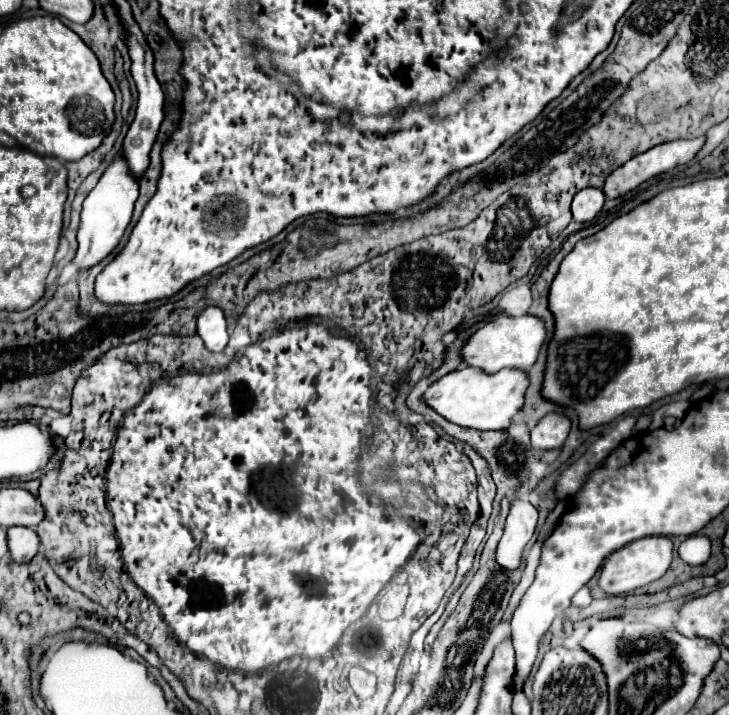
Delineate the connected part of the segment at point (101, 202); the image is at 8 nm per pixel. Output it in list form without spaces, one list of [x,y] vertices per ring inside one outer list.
[[[114,156],[112,164],[104,170],[98,184],[86,196],[80,214],[80,230],[78,230],[78,252],[74,264],[80,270],[88,270],[90,266],[104,260],[120,242],[124,230],[128,228],[134,212],[134,202],[138,198],[138,178],[128,168],[128,160],[124,156]]]

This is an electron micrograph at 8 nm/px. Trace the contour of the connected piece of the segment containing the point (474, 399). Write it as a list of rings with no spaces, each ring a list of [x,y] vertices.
[[[464,366],[434,382],[424,394],[424,398],[428,406],[432,406],[440,416],[454,424],[474,430],[504,430],[522,410],[528,386],[530,378],[524,370],[500,370],[488,374],[480,368]]]

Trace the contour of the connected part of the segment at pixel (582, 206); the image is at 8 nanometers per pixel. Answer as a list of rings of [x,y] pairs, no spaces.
[[[584,188],[572,200],[574,222],[590,222],[604,204],[604,192],[598,188]]]

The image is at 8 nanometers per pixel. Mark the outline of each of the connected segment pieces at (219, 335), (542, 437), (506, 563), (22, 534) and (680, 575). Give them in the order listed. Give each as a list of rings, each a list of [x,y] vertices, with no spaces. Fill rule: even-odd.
[[[208,306],[198,316],[198,336],[204,340],[204,346],[212,352],[222,352],[228,344],[228,326],[224,320],[224,312],[220,308]]]
[[[548,412],[532,430],[530,430],[530,438],[532,438],[532,446],[534,448],[542,448],[542,450],[552,450],[552,448],[560,448],[568,436],[572,428],[572,422],[568,416],[560,414],[560,412]]]
[[[514,498],[506,524],[504,524],[504,536],[498,544],[498,564],[502,568],[514,570],[520,566],[520,556],[530,542],[534,528],[538,520],[538,510],[522,498]]]
[[[24,526],[8,528],[8,552],[12,560],[26,564],[38,552],[38,534]]]
[[[674,548],[674,562],[672,562],[670,570],[668,570],[668,572],[664,574],[664,578],[660,578],[658,582],[654,582],[654,584],[642,588],[640,594],[660,592],[660,590],[664,590],[664,588],[668,588],[668,586],[674,586],[674,584],[680,584],[680,582],[684,582],[684,580],[688,580],[688,564],[678,558],[676,548]]]

